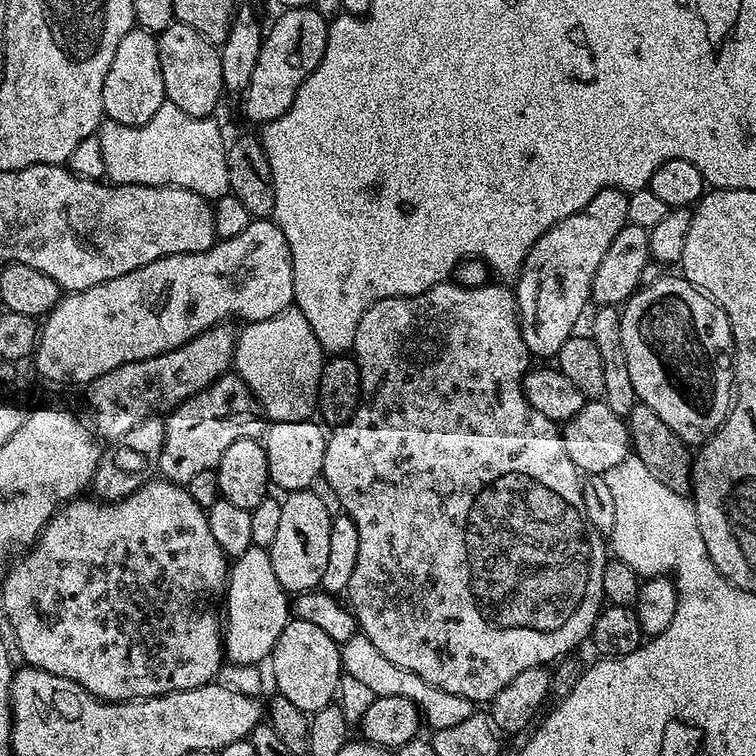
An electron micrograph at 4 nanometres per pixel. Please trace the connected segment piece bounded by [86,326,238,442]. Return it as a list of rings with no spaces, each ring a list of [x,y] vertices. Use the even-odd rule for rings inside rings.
[[[217,326],[172,352],[123,364],[93,380],[86,392],[89,402],[96,407],[95,431],[105,441],[119,441],[149,416],[171,413],[193,396],[199,396],[225,375],[233,363],[238,336],[228,328],[231,327]]]

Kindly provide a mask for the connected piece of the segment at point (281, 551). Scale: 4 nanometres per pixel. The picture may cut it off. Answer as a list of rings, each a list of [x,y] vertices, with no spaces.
[[[311,490],[289,492],[283,497],[280,531],[284,537],[274,548],[274,574],[285,592],[299,594],[321,587],[320,579],[329,571],[333,519],[334,516]]]

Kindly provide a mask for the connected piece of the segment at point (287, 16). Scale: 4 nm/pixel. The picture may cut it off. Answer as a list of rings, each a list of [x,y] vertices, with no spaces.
[[[316,7],[284,8],[281,13],[263,37],[260,57],[254,66],[254,78],[250,78],[246,93],[248,101],[244,104],[244,112],[257,126],[282,118],[290,110],[302,82],[325,63],[328,51],[330,24]]]

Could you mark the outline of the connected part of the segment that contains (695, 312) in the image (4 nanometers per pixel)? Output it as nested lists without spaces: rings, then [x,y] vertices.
[[[679,275],[663,279],[632,293],[622,308],[622,350],[626,354],[626,370],[634,382],[636,399],[650,406],[678,439],[689,446],[700,446],[712,439],[728,419],[734,399],[734,345],[732,323],[720,307],[689,280]]]

